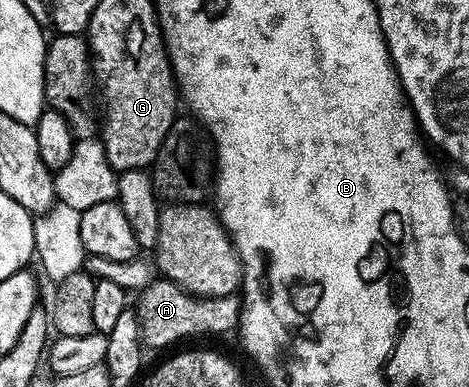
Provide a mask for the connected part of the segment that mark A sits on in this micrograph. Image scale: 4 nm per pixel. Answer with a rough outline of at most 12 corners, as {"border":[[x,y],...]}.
{"border":[[163,277],[136,298],[157,350],[236,331],[240,297],[197,298]]}

